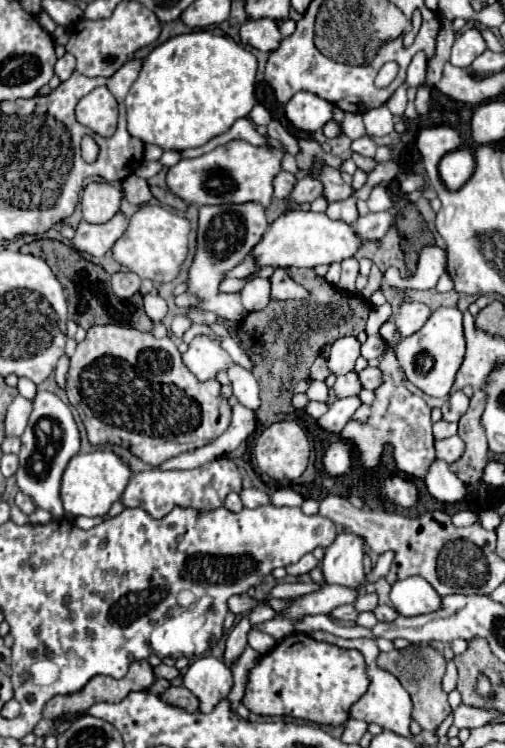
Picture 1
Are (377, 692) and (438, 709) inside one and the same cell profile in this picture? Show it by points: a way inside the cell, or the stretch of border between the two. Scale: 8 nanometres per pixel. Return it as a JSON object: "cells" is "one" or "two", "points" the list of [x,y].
{"cells":"two","points":[[376,665],[381,670],[386,670],[393,674],[409,693],[412,702],[412,720]]}

